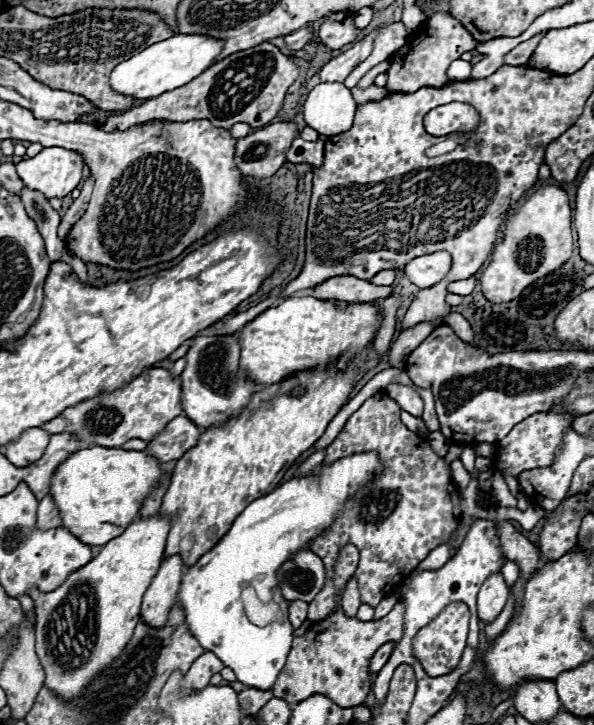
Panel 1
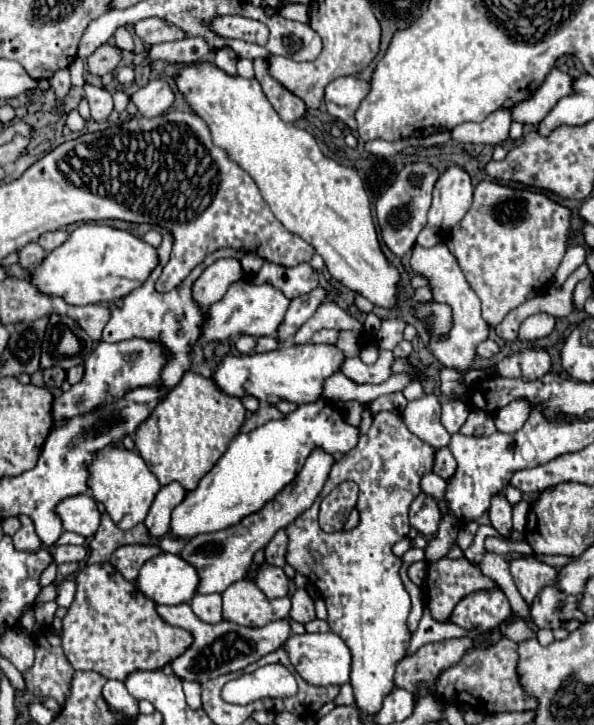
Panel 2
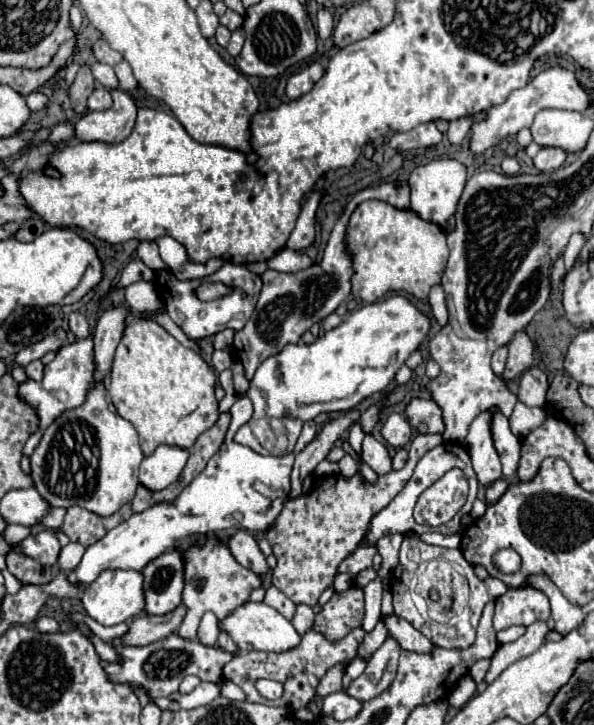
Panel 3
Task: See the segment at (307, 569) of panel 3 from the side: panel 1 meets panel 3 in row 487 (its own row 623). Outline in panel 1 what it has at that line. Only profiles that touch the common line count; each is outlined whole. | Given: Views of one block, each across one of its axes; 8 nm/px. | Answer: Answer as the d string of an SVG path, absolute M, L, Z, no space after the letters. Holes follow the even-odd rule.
M398 602L388 616L376 622L360 622L358 618L346 618L338 606L324 620L318 620L310 630L294 638L286 666L282 668L272 692L290 704L296 704L312 694L324 694L338 706L360 706L366 702L372 682L368 665L373 654L382 644L400 640L404 634L404 604Z

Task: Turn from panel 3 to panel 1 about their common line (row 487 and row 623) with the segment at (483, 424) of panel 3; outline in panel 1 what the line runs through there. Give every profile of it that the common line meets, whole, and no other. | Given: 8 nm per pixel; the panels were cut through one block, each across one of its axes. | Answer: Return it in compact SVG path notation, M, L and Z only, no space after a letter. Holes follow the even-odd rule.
M492 574L478 592L478 618L488 624L488 620L496 620L496 616L502 612L506 600L508 600L508 586L502 578L502 574Z

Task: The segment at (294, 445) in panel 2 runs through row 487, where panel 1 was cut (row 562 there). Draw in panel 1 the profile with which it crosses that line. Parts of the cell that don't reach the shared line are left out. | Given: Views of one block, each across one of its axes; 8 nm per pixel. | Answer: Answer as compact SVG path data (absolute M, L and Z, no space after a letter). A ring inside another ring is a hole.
M360 452L360 454L344 456L332 464L318 464L308 476L292 478L292 480L280 484L274 492L248 504L244 508L244 512L234 520L228 534L212 550L208 550L194 566L190 566L184 572L182 584L178 590L178 602L184 608L186 624L188 624L190 632L198 638L198 642L206 650L214 652L228 668L232 668L236 678L244 686L258 688L258 690L270 690L274 686L274 682L288 658L288 652L290 652L290 646L294 640L294 636L292 636L294 628L288 622L288 604L286 602L280 602L280 610L282 610L280 622L270 622L266 626L252 624L246 618L246 612L244 612L244 606L240 600L240 592L248 586L254 586L258 598L262 602L270 602L274 596L274 590L278 586L276 572L280 570L284 560L290 560L296 552L306 550L308 544L312 540L316 540L316 536L320 536L320 532L324 532L324 528L328 528L328 524L332 524L332 520L336 520L336 516L344 510L344 504L364 484L368 484L368 480L380 476L382 470L384 470L384 466L376 452Z

